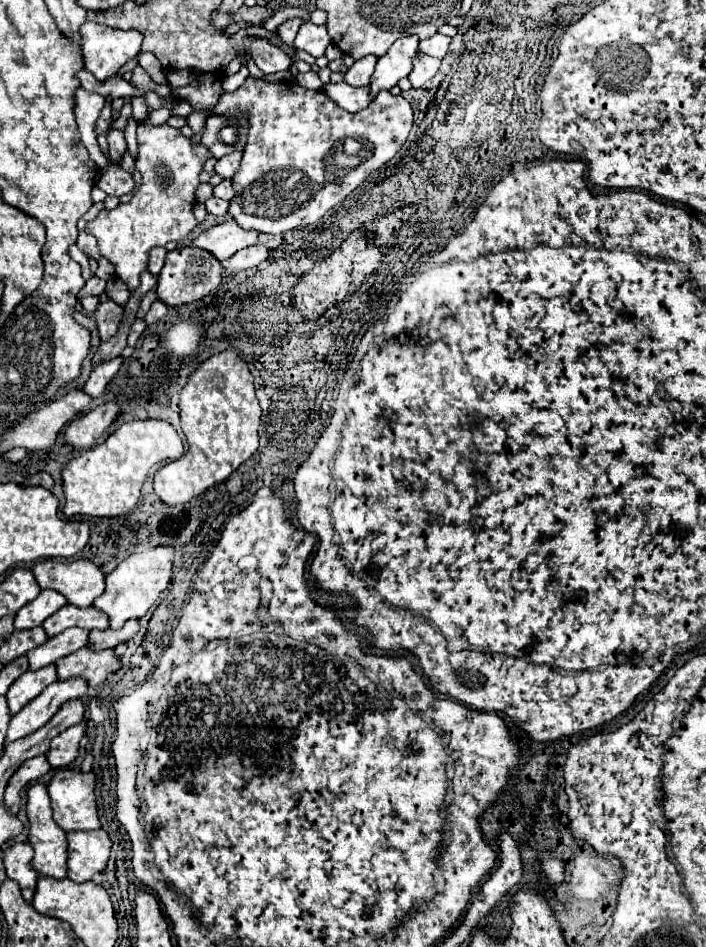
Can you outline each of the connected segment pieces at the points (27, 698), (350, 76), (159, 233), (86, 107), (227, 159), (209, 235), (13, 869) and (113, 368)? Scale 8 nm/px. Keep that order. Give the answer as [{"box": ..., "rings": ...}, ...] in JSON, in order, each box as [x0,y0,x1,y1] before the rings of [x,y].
[{"box":[7,664,57,714],"rings":[[[51,664],[41,670],[27,670],[23,676],[19,676],[7,692],[11,714],[17,714],[25,704],[29,704],[35,696],[39,696],[49,684],[53,684],[57,680],[55,672],[57,666]]]},{"box":[343,56,377,86],"rings":[[[365,56],[361,58],[359,62],[355,62],[345,74],[343,74],[343,80],[349,84],[349,86],[367,86],[369,84],[369,78],[375,70],[375,62],[377,58],[375,56]]]},{"box":[85,118,211,290],"rings":[[[149,118],[139,122],[137,140],[139,158],[135,170],[141,174],[141,186],[133,192],[131,202],[119,204],[113,210],[101,210],[97,218],[85,226],[85,230],[97,238],[99,254],[115,266],[115,274],[129,290],[139,286],[139,274],[147,268],[151,248],[183,240],[199,224],[193,216],[195,190],[203,164],[211,158],[211,152],[203,144],[193,144],[181,130],[167,124],[151,126]]]},{"box":[75,88,107,170],"rings":[[[77,88],[75,118],[77,118],[77,126],[81,130],[81,140],[83,140],[85,148],[89,150],[91,160],[97,164],[97,170],[107,166],[107,160],[105,160],[105,156],[97,144],[97,138],[95,138],[95,122],[97,122],[97,116],[99,116],[103,104],[105,104],[105,98],[101,94],[85,92],[83,88]]]},{"box":[215,152,243,178],"rings":[[[231,152],[231,154],[223,156],[223,158],[217,162],[215,172],[221,174],[223,178],[231,178],[231,176],[237,172],[237,168],[239,168],[241,156],[243,156],[243,152]]]},{"box":[193,220,259,262],"rings":[[[225,220],[197,236],[193,240],[193,246],[211,252],[213,256],[217,256],[219,262],[223,262],[231,258],[235,252],[257,244],[257,236],[259,234],[255,230],[243,230],[237,224],[233,224],[233,220]]]},{"box":[3,842,39,902],"rings":[[[29,842],[9,846],[5,850],[5,856],[3,856],[7,876],[19,884],[21,896],[27,902],[33,900],[33,890],[35,890],[35,884],[39,878],[39,874],[31,866],[31,860],[33,860],[33,846]]]},{"box":[81,356,123,398],"rings":[[[119,356],[119,358],[113,358],[113,360],[109,360],[109,362],[101,362],[97,368],[93,368],[89,380],[85,382],[85,386],[83,386],[81,390],[83,390],[83,392],[89,392],[89,396],[97,398],[97,396],[105,390],[107,382],[119,372],[121,362],[123,362],[121,356]]]}]

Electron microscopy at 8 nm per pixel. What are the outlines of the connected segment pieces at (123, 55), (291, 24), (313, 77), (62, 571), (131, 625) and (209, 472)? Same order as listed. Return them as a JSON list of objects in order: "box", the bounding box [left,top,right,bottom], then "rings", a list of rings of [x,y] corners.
[{"box":[81,22,143,82],"rings":[[[85,22],[81,26],[81,36],[85,68],[101,82],[115,76],[121,66],[135,58],[143,42],[137,30],[123,32],[97,22]]]},{"box":[277,18,301,48],"rings":[[[291,18],[291,20],[287,20],[287,22],[283,22],[279,26],[277,32],[279,32],[279,38],[283,40],[283,44],[287,44],[287,46],[293,48],[293,40],[295,40],[295,36],[299,32],[299,26],[301,26],[299,18]]]},{"box":[297,72,323,88],"rings":[[[305,72],[305,74],[297,74],[297,84],[301,84],[303,88],[321,88],[323,86],[323,82],[319,80],[319,76],[317,76],[317,72]]]},{"box":[33,560,105,608],"rings":[[[43,560],[33,566],[37,584],[61,592],[69,604],[87,608],[105,590],[105,574],[91,560]]]},{"box":[89,618,139,650],"rings":[[[133,618],[133,620],[127,620],[123,628],[119,630],[93,630],[89,634],[89,648],[91,650],[105,650],[105,648],[115,648],[117,644],[121,642],[127,642],[131,636],[135,636],[135,632],[139,630],[139,620]]]},{"box":[153,350,261,506],"rings":[[[223,350],[205,360],[187,380],[179,394],[181,428],[187,436],[187,452],[159,468],[153,476],[155,494],[169,506],[185,504],[207,488],[223,482],[259,446],[261,406],[255,396],[253,376],[247,364],[233,352]]]}]

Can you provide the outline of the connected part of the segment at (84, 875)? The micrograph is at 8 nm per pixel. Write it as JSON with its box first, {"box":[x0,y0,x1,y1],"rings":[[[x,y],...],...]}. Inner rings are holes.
{"box":[67,828,111,882],"rings":[[[103,828],[89,832],[69,832],[67,838],[69,838],[67,878],[71,878],[73,882],[89,882],[93,874],[105,870],[111,850],[111,838]]]}

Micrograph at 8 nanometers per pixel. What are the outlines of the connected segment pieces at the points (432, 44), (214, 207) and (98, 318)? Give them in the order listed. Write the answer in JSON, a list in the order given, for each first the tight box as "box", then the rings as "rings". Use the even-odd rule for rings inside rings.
[{"box":[419,34,451,58],"rings":[[[435,34],[435,36],[419,42],[419,52],[421,52],[421,54],[427,54],[427,56],[443,58],[443,56],[447,54],[449,42],[451,42],[451,38],[443,36],[443,34]]]},{"box":[205,198,229,216],"rings":[[[209,198],[207,202],[205,202],[205,206],[207,206],[207,212],[209,214],[213,214],[213,216],[225,216],[227,214],[227,210],[229,210],[229,202],[225,202],[225,200],[221,200],[221,198]]]},{"box":[93,300,123,342],"rings":[[[103,300],[99,304],[93,318],[97,322],[101,342],[107,342],[117,332],[117,326],[121,322],[121,314],[123,314],[123,308],[119,304],[115,304],[113,300]]]}]

